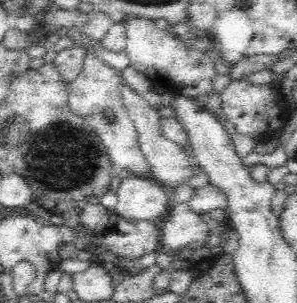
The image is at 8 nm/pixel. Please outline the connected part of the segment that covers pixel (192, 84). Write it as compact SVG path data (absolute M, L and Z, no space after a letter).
M131 16L123 21L129 67L142 72L151 81L153 88L162 88L167 93L183 93L195 100L212 92L212 80L217 73L213 60L203 50L187 47L168 30L159 29L154 20Z

